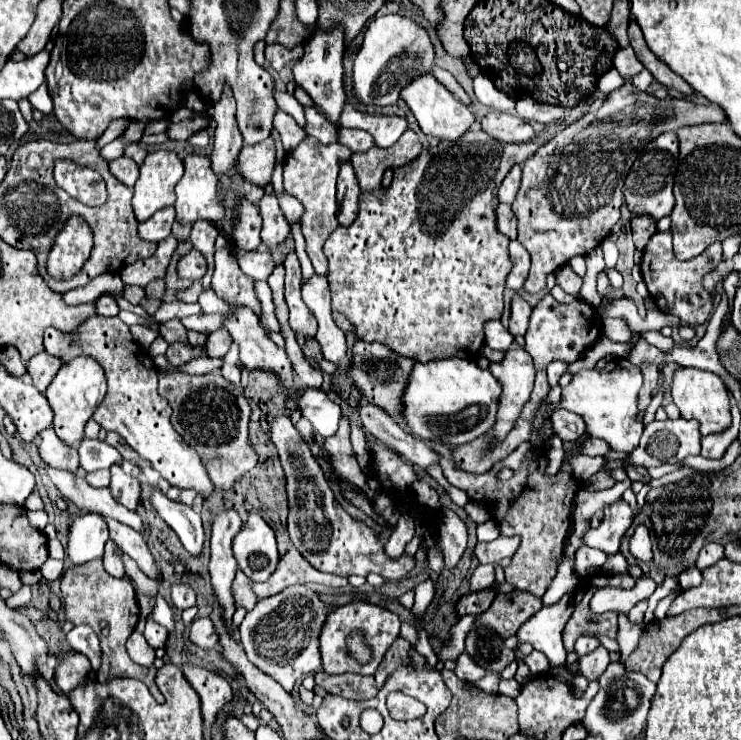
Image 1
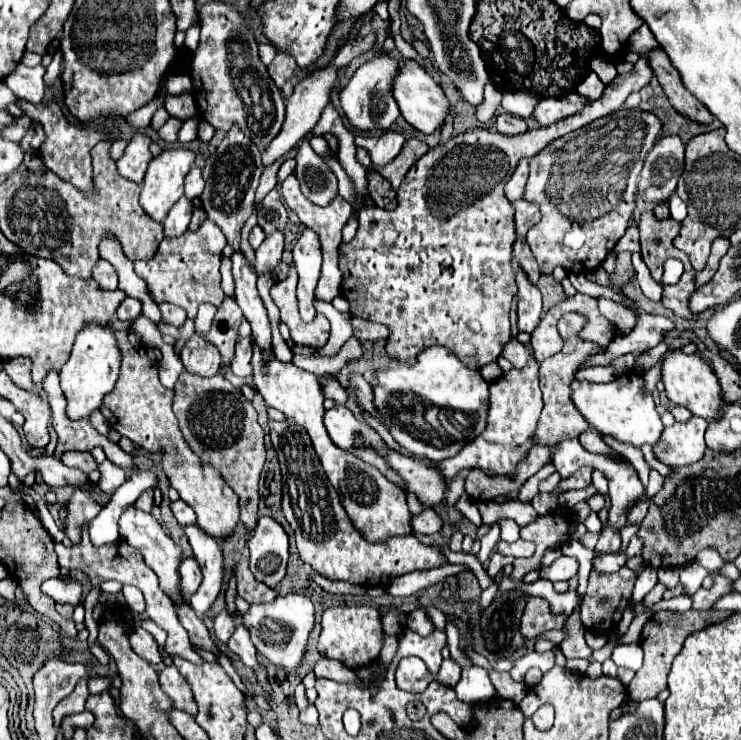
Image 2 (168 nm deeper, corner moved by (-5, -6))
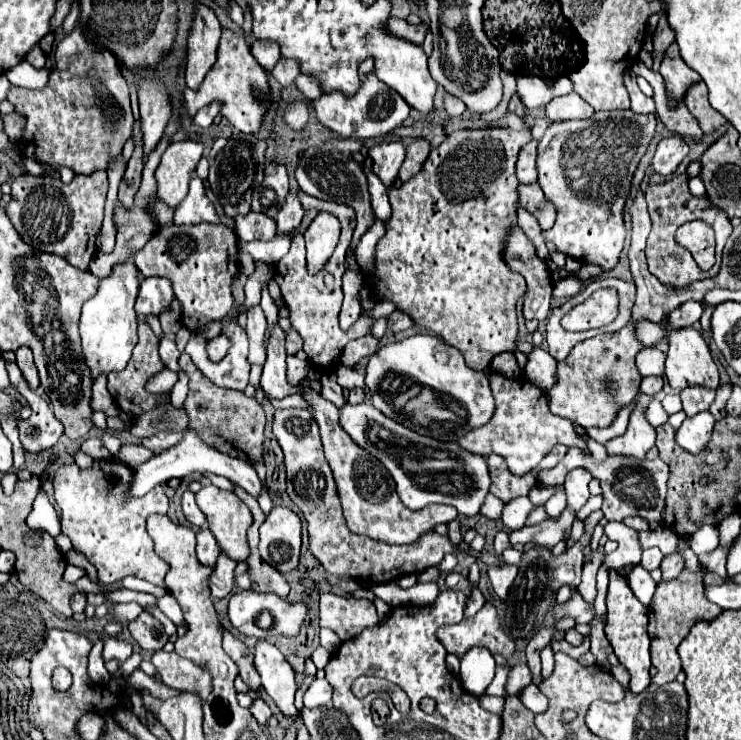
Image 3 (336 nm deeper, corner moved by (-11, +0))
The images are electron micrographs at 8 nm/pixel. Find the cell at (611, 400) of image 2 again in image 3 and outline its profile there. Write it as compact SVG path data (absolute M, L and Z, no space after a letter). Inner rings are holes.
M652 399L650 407L648 407L648 411L646 411L646 417L648 417L648 421L650 421L654 427L660 427L662 423L668 421L668 415L666 415L666 411L662 409L662 403L660 403L658 399Z

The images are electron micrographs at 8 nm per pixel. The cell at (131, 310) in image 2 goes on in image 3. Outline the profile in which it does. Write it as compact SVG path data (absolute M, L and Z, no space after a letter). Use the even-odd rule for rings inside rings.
M146 277L140 285L140 293L136 299L136 313L138 317L144 317L148 313L162 315L172 309L172 301L174 289L166 277Z

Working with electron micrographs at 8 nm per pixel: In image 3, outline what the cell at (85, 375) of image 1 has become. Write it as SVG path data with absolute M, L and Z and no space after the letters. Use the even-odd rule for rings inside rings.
M134 255L128 257L122 263L116 263L112 267L112 273L100 281L100 289L96 297L88 299L82 307L80 317L80 337L82 337L82 349L84 359L88 367L92 369L92 377L96 379L100 373L108 371L122 371L132 355L132 349L138 341L138 319L134 311L134 303L138 297L138 269L134 263Z

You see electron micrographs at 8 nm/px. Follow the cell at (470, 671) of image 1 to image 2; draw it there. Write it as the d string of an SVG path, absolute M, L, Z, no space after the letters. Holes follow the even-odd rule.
M490 669L488 671L488 677L496 689L496 693L504 699L510 699L514 703L520 703L528 691L528 687L524 683L516 683L508 677L506 671L496 671L496 669Z

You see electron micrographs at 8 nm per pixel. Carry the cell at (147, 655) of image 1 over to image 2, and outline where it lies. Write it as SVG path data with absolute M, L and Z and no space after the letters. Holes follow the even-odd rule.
M134 627L132 629L132 633L130 633L130 645L150 665L156 665L156 663L162 661L160 659L160 649L158 649L154 637L148 631L144 631L142 627Z

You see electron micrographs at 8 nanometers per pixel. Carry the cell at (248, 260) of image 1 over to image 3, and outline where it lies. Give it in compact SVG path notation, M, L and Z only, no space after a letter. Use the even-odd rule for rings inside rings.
M290 191L286 197L286 203L282 205L282 209L276 215L276 223L278 223L278 233L290 233L294 231L304 215L304 207L300 205L298 193Z

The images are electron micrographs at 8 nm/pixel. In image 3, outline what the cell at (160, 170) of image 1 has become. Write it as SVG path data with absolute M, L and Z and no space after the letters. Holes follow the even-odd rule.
M186 139L168 145L156 169L160 201L164 201L172 209L184 201L188 193L188 181L200 157L202 157L202 143Z

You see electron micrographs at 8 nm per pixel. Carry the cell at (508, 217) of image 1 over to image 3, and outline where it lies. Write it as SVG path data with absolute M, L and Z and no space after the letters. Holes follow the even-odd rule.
M538 183L518 185L518 195L520 195L520 207L528 209L538 219L540 227L548 231L556 221L556 207L544 197L540 185Z

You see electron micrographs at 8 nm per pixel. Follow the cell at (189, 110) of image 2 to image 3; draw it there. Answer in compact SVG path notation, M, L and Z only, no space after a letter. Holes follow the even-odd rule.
M196 3L196 19L188 37L188 65L186 65L186 85L190 89L198 89L208 69L212 69L216 61L220 33L222 27L214 11L202 3Z

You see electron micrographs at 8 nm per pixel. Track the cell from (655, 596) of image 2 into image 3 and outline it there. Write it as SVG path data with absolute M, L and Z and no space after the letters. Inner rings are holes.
M678 541L678 547L672 555L666 555L664 561L662 561L662 573L664 573L664 579L674 579L676 575L680 575L680 571L684 569L684 557L682 553L688 549L688 541Z

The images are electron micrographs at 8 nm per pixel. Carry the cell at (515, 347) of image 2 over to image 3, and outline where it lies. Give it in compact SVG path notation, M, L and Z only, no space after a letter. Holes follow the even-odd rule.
M536 347L528 355L528 365L524 369L524 377L530 383L534 383L538 389L548 391L548 389L552 389L552 383L556 383L556 363L558 361L548 351Z

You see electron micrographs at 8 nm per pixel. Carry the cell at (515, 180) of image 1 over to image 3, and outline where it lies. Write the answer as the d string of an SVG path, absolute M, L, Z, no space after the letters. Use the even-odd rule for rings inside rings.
M532 139L530 143L526 143L520 149L518 163L516 163L516 175L518 175L520 183L534 183L538 179L538 171L536 171L536 145L538 145L538 141Z

